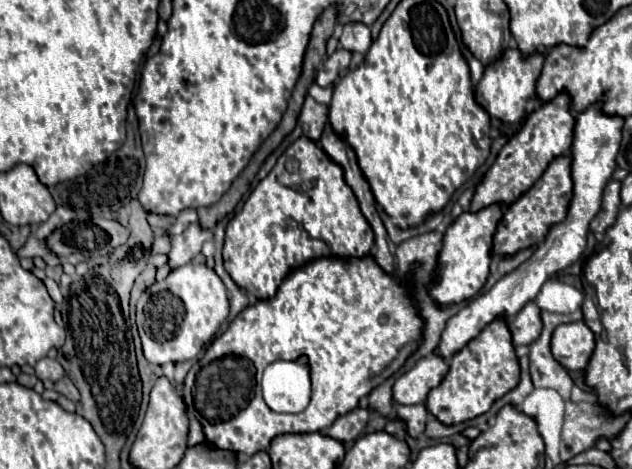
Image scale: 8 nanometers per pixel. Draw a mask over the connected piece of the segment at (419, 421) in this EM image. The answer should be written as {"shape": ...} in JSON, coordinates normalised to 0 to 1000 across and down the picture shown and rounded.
{"shape":[[[625,859],[625,868],[628,868],[631,889],[644,898],[644,923],[647,923],[653,936],[660,936],[660,932],[672,919],[672,893],[676,893],[676,872],[672,872],[672,864],[663,859],[663,864],[657,864],[657,868],[631,868],[631,864]]]}

